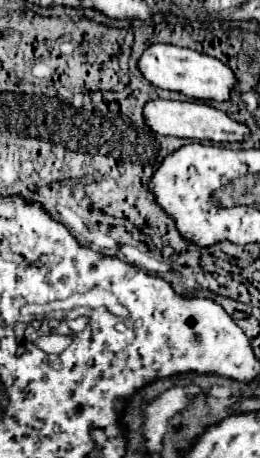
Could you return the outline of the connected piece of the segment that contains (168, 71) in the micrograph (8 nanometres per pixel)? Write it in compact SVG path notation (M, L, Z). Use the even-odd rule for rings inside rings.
M156 43L156 45L150 45L148 49L144 49L144 53L138 61L138 69L144 75L144 79L150 81L152 85L166 89L166 91L178 91L190 99L200 99L200 101L210 101L210 99L226 101L230 97L230 91L236 85L234 73L218 59L202 55L192 49L164 45L164 43Z

